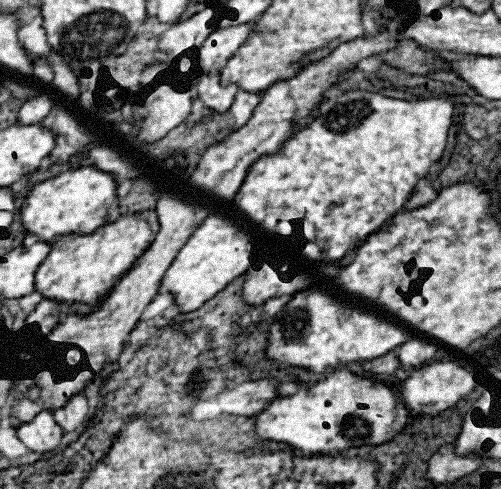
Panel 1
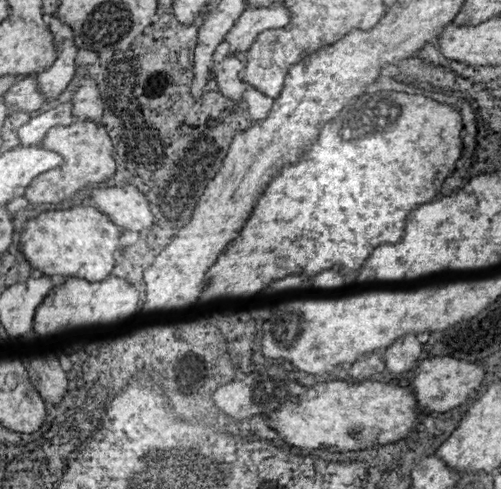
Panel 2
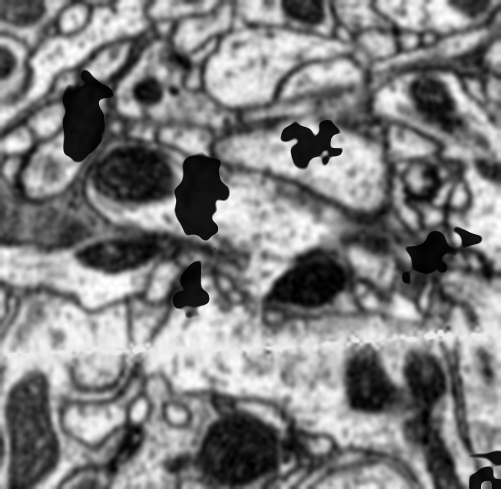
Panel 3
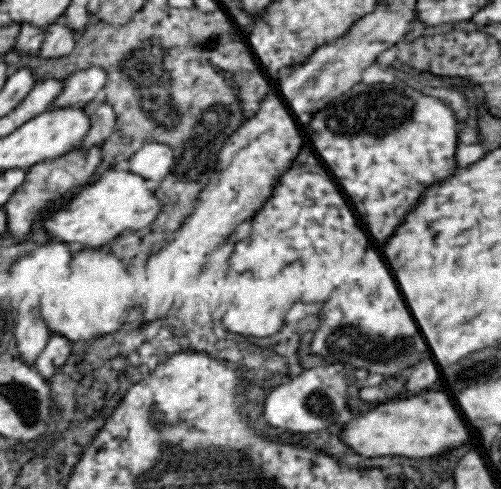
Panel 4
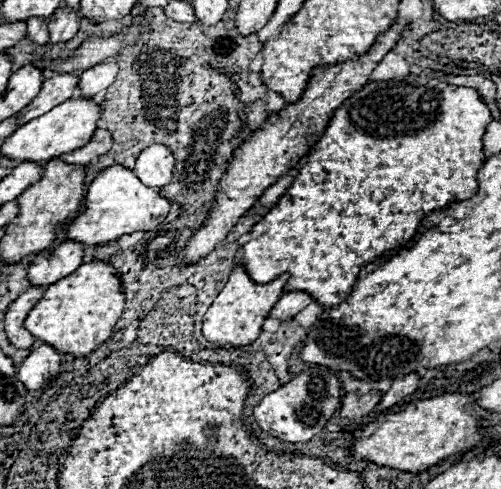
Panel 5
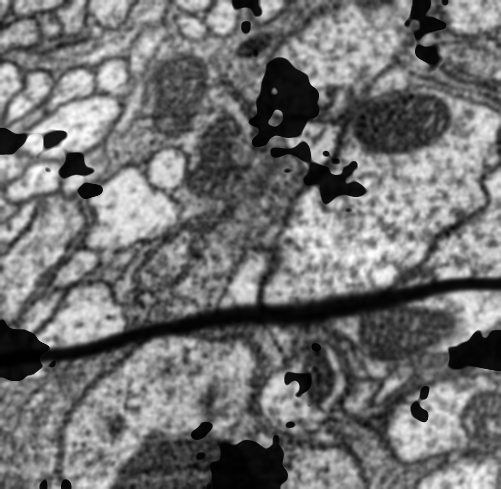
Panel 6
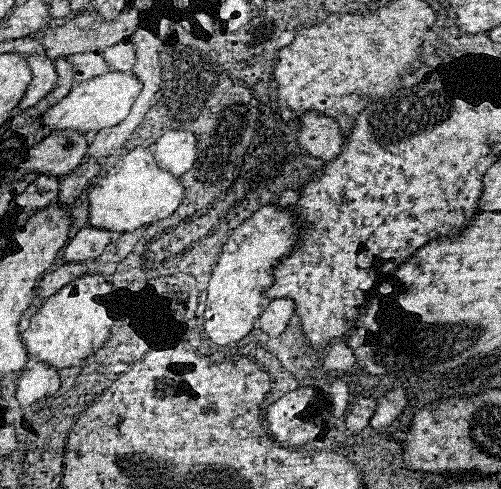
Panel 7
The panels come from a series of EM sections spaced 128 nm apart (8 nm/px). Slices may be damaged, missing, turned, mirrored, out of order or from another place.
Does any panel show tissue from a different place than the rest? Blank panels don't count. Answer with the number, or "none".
3

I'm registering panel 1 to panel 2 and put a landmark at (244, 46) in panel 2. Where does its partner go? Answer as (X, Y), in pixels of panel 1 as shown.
(233, 50)

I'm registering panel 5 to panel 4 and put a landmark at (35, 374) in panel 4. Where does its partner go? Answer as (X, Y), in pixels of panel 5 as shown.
(23, 377)

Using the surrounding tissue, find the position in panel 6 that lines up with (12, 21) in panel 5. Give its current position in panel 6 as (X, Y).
(14, 30)

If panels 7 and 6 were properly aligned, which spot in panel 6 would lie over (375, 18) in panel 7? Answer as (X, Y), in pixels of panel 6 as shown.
(377, 27)

